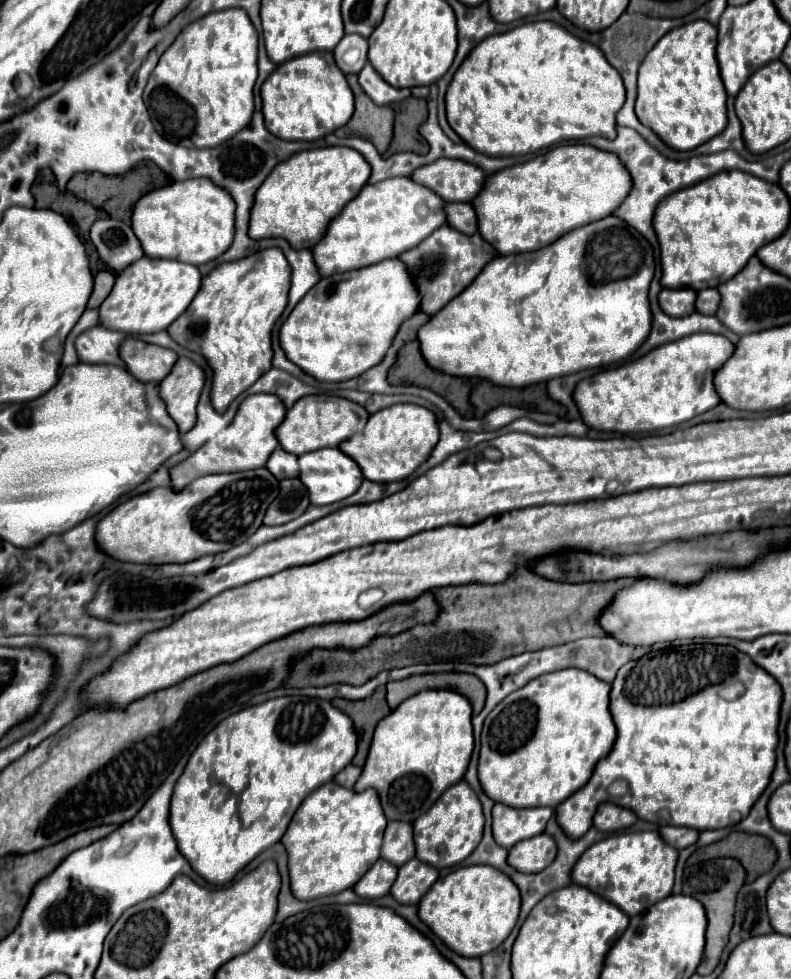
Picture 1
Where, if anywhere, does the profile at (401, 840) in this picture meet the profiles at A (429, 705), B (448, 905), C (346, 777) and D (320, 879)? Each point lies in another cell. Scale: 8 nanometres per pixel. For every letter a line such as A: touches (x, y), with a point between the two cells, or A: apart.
A: touches (401, 821)
B: apart
C: apart
D: touches (383, 839)

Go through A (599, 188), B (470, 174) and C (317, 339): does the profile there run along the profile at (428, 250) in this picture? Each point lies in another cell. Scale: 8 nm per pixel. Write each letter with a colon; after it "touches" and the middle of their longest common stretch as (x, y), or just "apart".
A: touches (489, 242)
B: apart
C: touches (412, 281)

